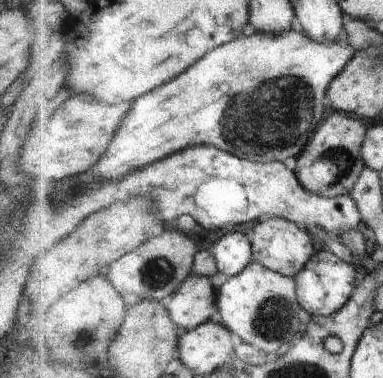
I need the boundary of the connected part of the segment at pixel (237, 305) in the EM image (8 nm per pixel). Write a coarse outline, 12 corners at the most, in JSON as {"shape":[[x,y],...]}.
{"shape":[[256,259],[221,287],[243,342],[276,353],[300,331],[297,281]]}

